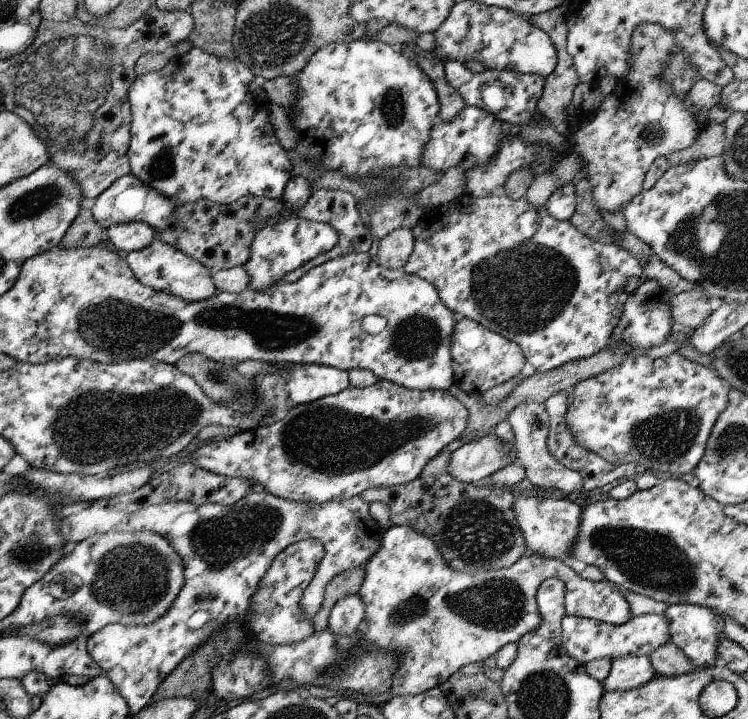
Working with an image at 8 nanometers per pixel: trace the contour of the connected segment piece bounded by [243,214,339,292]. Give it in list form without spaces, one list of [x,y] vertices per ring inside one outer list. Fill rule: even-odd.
[[[292,214],[286,220],[276,222],[272,226],[262,228],[254,236],[254,242],[250,248],[250,258],[243,265],[250,274],[249,289],[264,292],[264,290],[272,288],[276,282],[282,281],[288,272],[296,270],[304,262],[317,258],[318,254],[332,250],[338,244],[338,240],[338,230],[334,230],[330,224],[300,218],[300,216],[296,218],[296,214]]]

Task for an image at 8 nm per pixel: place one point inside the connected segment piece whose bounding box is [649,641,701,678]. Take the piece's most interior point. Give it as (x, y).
(668, 660)

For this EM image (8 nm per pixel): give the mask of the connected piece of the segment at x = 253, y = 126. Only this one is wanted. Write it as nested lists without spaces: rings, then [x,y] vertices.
[[[192,47],[186,54],[177,55],[171,59],[159,72],[150,72],[140,76],[138,81],[130,86],[129,103],[133,116],[132,137],[129,141],[128,151],[130,167],[132,168],[131,174],[140,178],[150,188],[154,188],[156,192],[160,192],[162,196],[170,198],[172,202],[176,202],[178,205],[192,204],[202,199],[218,202],[218,204],[231,204],[247,195],[281,200],[284,197],[286,186],[294,178],[293,164],[289,159],[288,152],[278,141],[274,126],[270,122],[270,110],[272,110],[273,103],[263,86],[256,84],[256,77],[246,64],[241,64],[237,59],[218,58],[214,54],[207,54],[200,48]]]

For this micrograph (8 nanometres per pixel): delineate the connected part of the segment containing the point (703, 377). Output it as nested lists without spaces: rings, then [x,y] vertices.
[[[679,353],[658,359],[626,358],[611,370],[578,383],[569,392],[566,424],[582,448],[602,456],[610,464],[636,462],[638,467],[658,475],[693,473],[704,456],[710,432],[729,400],[729,386],[712,367],[686,360]]]

